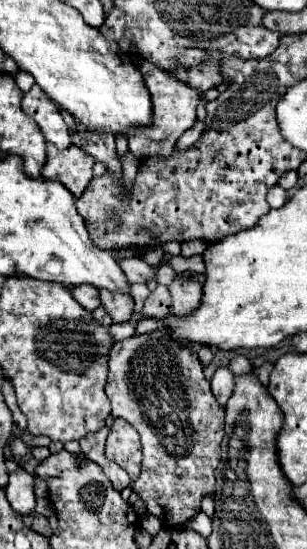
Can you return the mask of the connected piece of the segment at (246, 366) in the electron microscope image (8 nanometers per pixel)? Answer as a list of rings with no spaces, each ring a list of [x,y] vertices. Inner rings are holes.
[[[237,355],[237,357],[233,357],[233,359],[231,359],[229,369],[231,369],[235,375],[242,375],[251,372],[253,367],[250,362],[243,357],[243,355]]]

